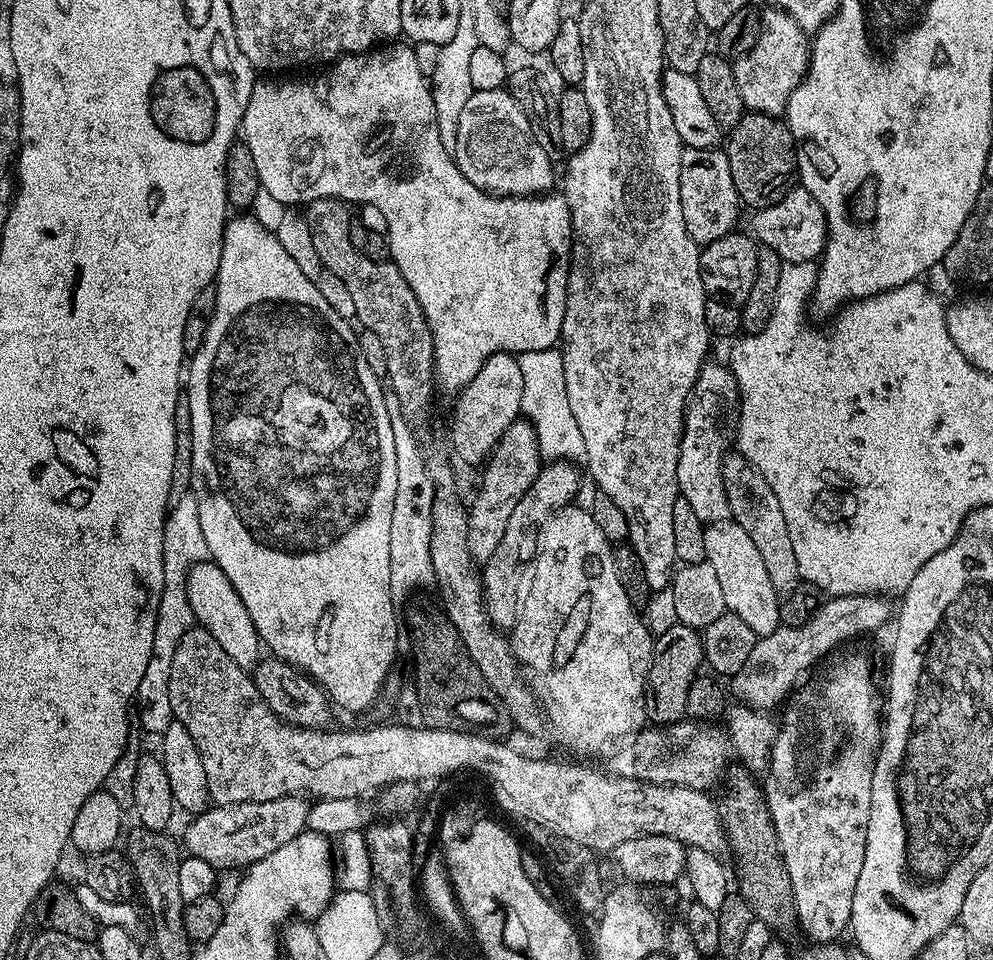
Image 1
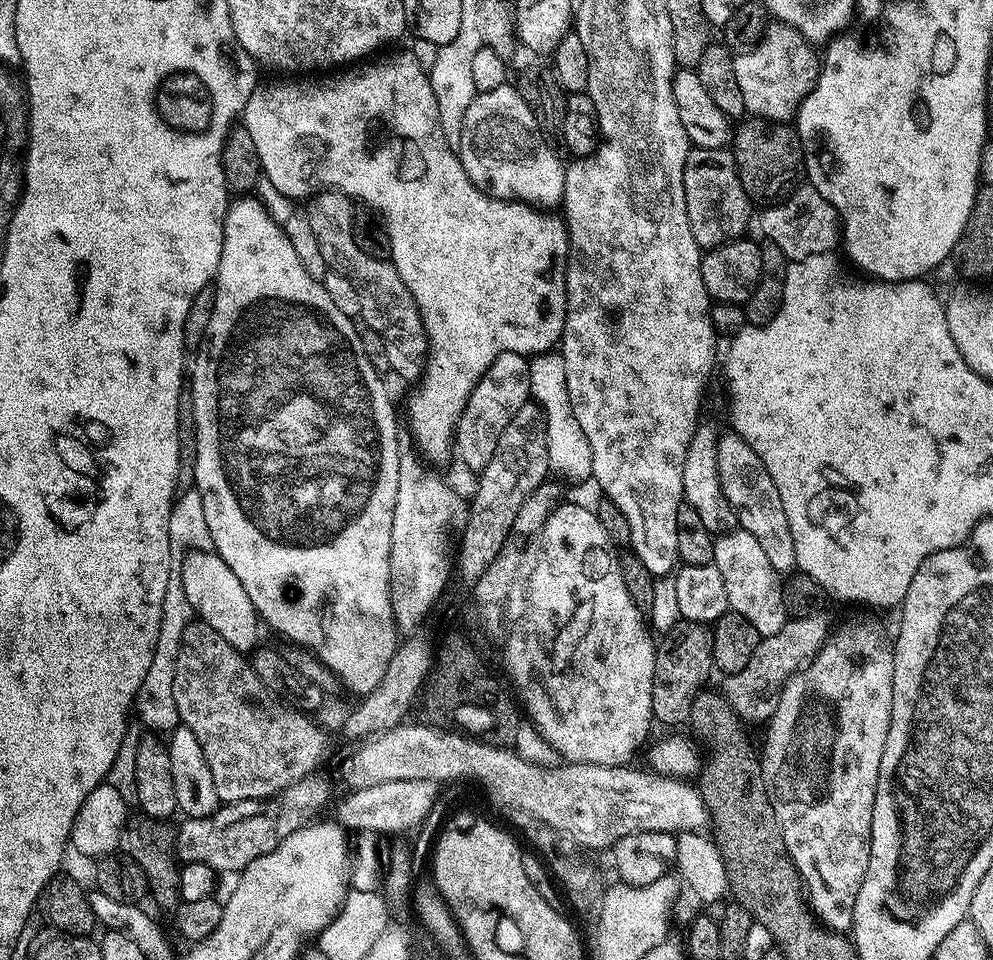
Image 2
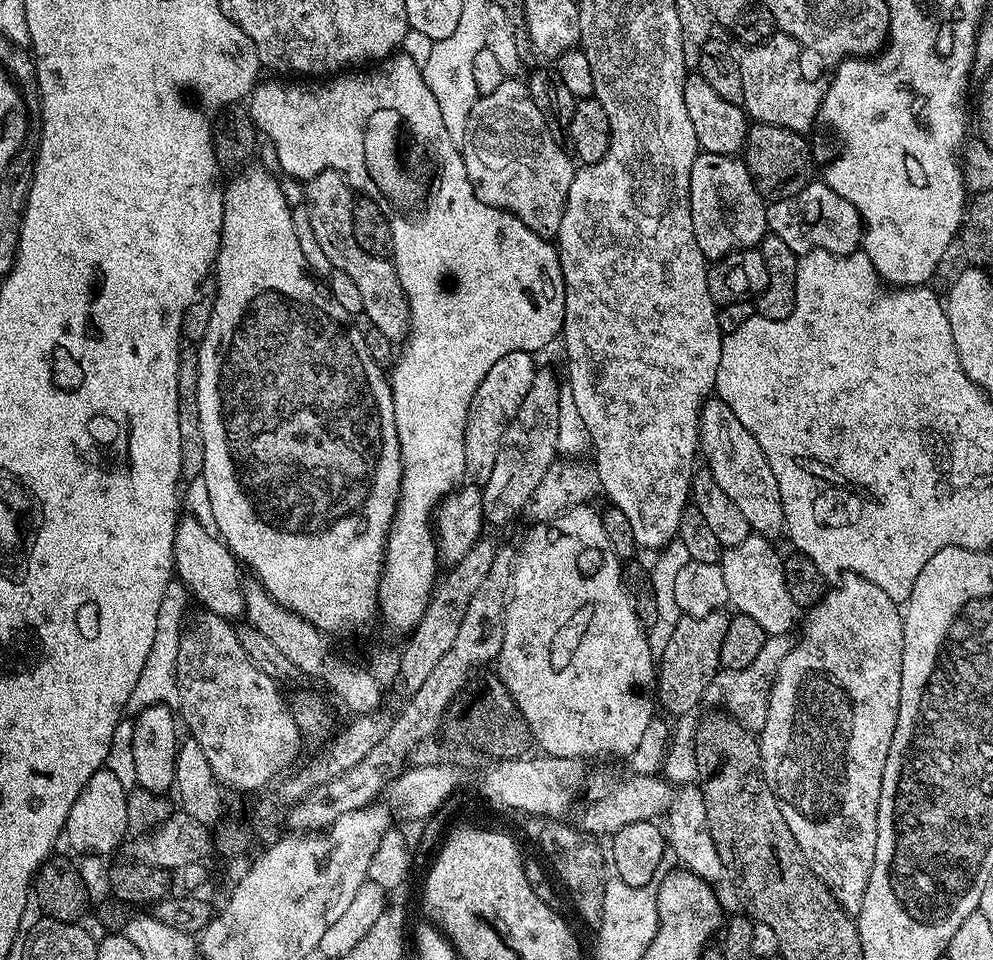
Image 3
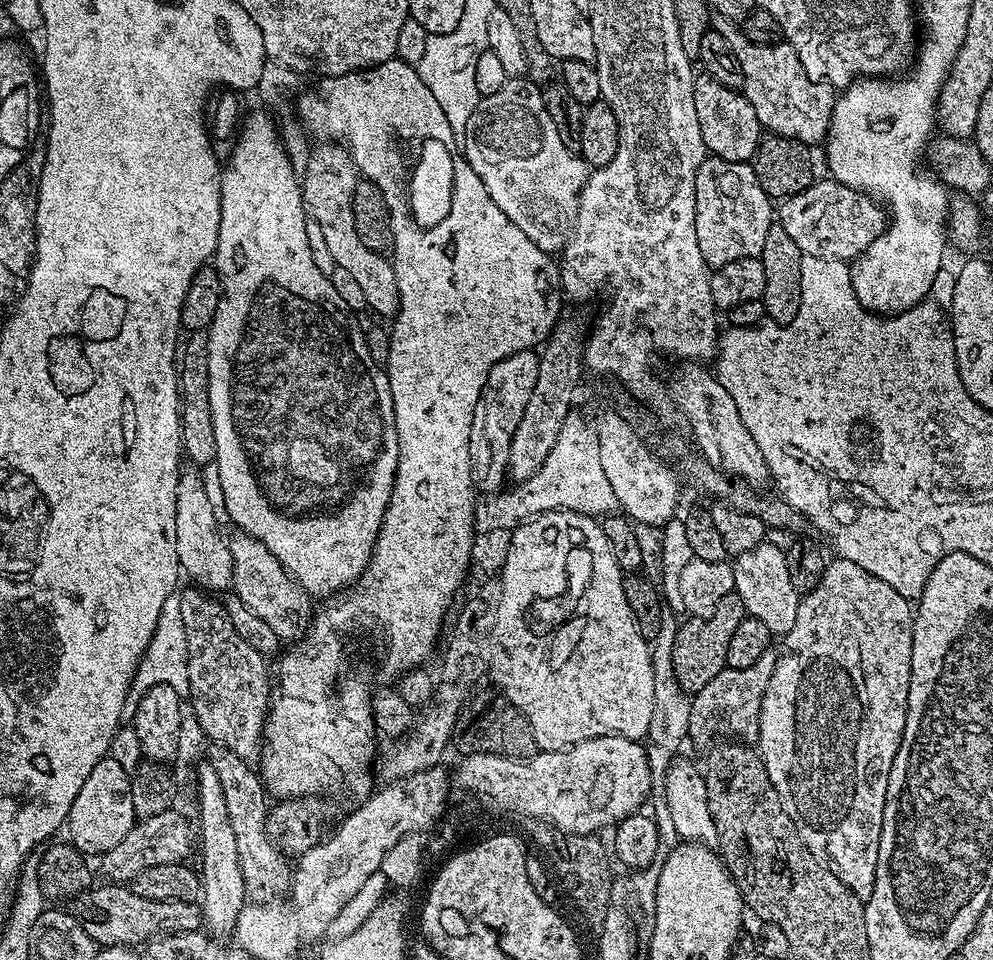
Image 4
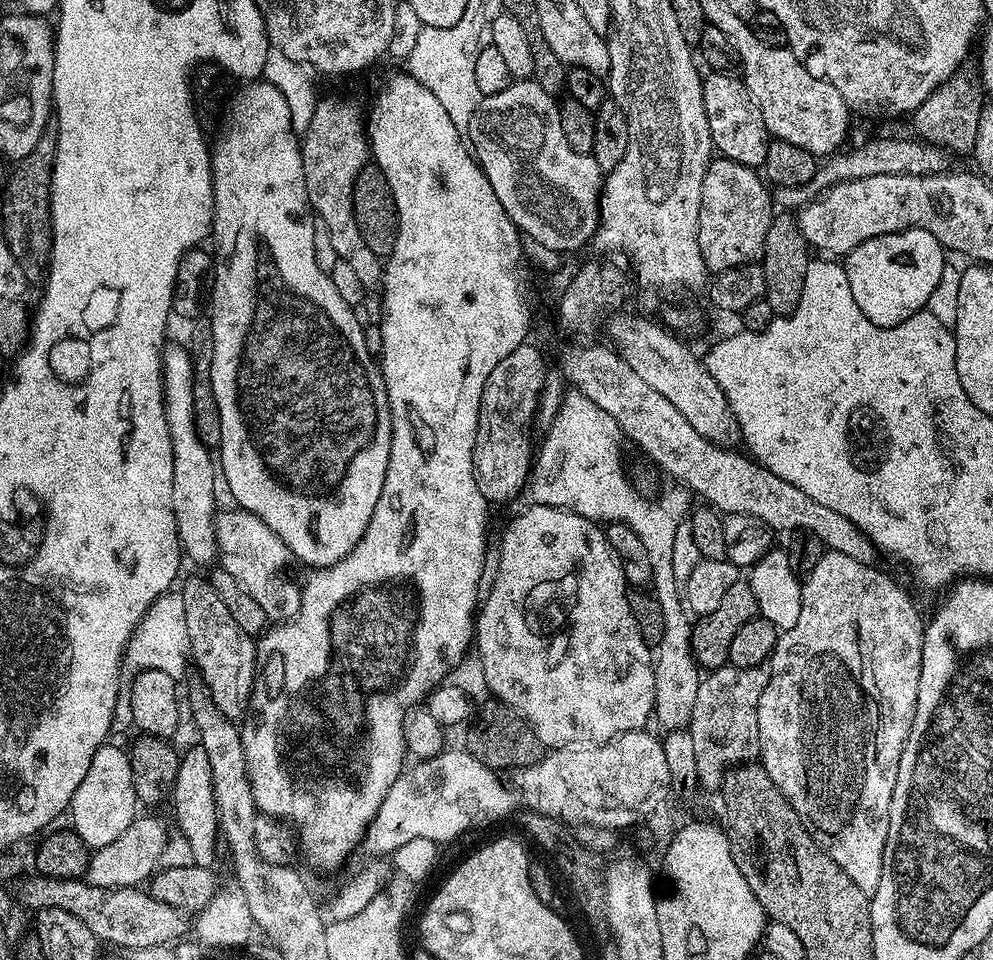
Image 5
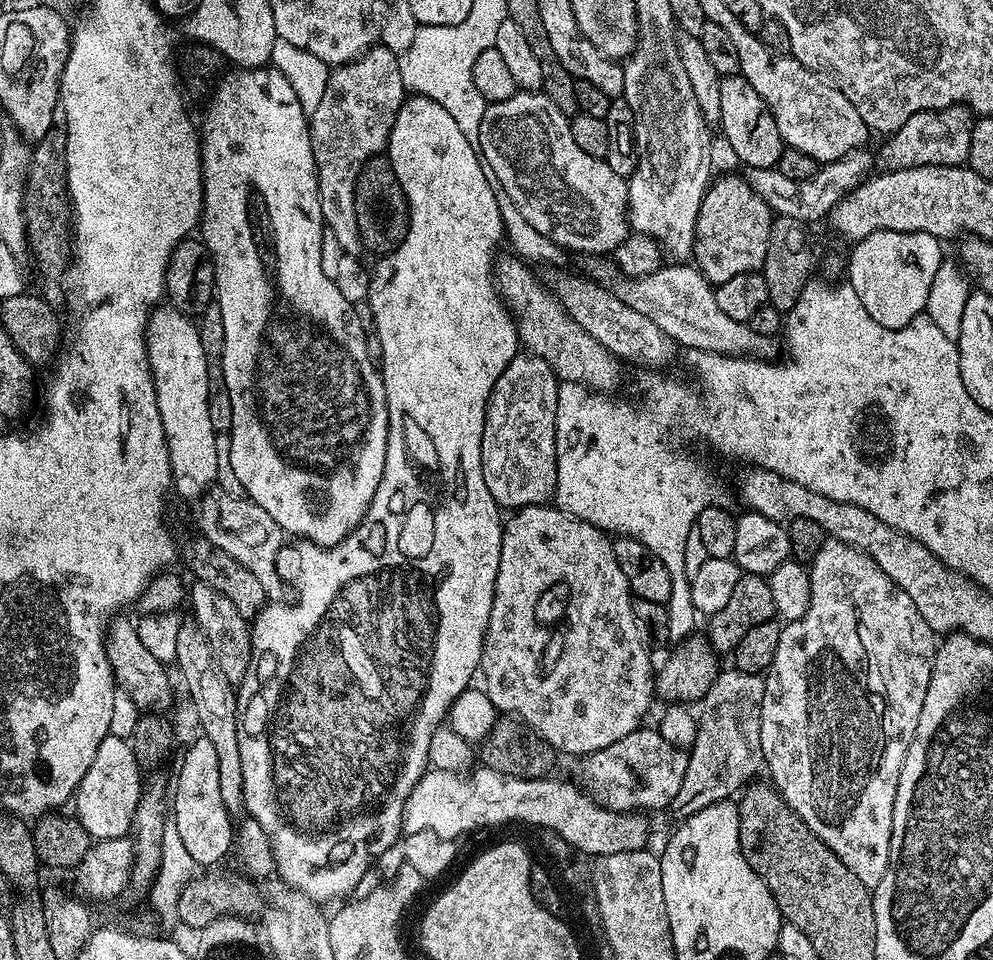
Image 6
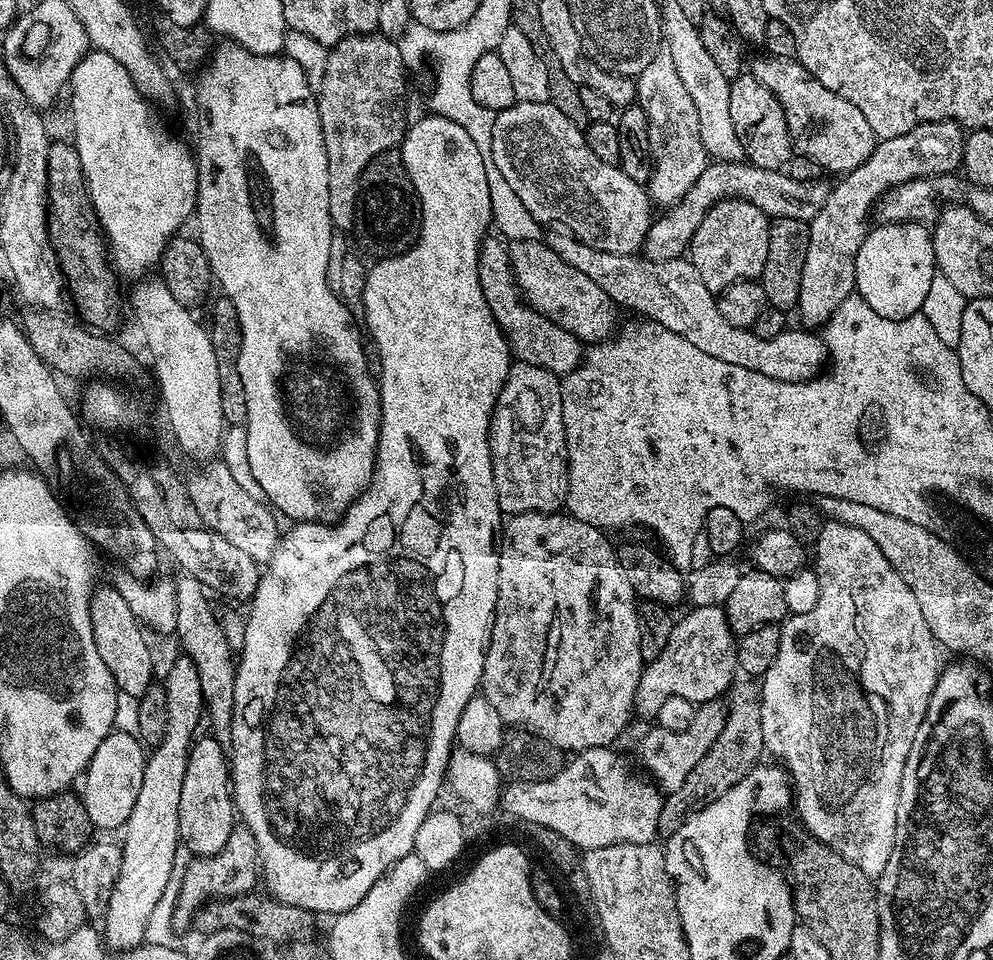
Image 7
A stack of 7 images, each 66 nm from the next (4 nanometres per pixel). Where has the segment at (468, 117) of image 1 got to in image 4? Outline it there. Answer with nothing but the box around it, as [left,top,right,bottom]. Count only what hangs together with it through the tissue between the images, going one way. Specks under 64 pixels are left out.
[462,78,590,254]

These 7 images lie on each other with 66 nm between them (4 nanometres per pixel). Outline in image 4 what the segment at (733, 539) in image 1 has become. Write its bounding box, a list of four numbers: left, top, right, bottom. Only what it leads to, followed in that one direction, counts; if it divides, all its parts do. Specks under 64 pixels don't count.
[731,542,801,637]

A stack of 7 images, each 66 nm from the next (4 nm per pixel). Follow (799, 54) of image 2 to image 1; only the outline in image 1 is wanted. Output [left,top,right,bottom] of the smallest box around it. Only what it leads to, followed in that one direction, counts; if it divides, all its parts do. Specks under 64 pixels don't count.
[734,7,810,117]

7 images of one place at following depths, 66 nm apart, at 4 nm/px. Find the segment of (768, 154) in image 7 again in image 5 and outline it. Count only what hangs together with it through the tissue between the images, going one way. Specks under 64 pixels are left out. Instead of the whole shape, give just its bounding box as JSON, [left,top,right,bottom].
[702,71,770,169]

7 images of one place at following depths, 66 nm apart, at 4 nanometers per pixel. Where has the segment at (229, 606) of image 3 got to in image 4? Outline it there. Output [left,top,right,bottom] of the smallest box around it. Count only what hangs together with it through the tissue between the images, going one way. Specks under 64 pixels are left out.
[176,471,232,594]

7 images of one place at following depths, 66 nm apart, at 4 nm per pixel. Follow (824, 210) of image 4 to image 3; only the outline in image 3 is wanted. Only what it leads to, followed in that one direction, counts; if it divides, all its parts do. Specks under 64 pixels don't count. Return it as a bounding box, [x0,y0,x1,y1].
[767,182,862,257]

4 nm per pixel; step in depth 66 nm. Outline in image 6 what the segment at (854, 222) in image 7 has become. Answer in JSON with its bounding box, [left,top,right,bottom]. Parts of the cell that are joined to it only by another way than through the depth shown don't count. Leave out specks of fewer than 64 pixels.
[878,105,975,170]

